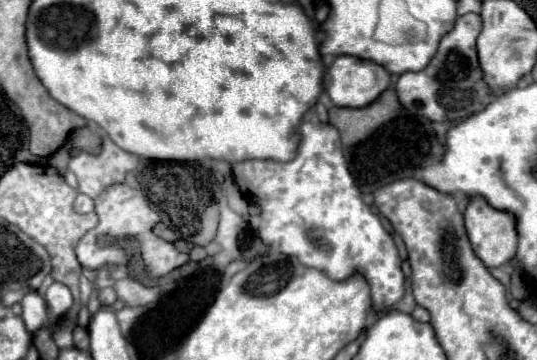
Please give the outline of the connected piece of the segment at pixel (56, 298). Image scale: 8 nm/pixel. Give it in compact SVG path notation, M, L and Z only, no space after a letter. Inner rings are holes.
M53 283L53 285L47 289L45 301L47 301L47 305L51 307L51 311L53 311L55 315L65 315L65 313L71 309L71 305L73 305L71 291L69 291L69 287L65 287L63 283Z

